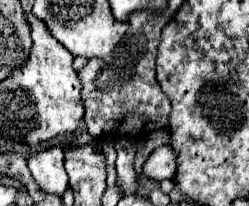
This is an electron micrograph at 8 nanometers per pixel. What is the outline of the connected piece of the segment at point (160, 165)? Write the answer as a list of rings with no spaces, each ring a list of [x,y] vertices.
[[[169,145],[157,147],[149,155],[149,159],[143,167],[143,175],[147,179],[157,181],[157,183],[163,181],[163,179],[173,179],[175,171],[177,171],[177,157],[175,157],[175,151]]]

